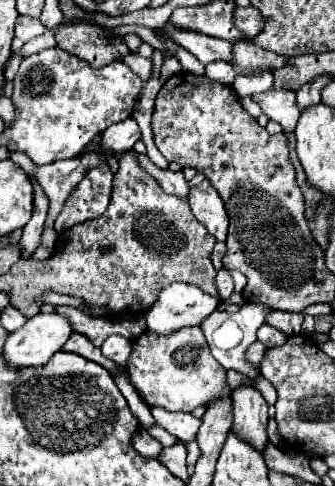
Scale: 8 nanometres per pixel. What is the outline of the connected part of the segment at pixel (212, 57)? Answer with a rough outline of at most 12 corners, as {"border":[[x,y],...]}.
{"border":[[166,22],[160,32],[204,66],[232,62],[232,44]]}

